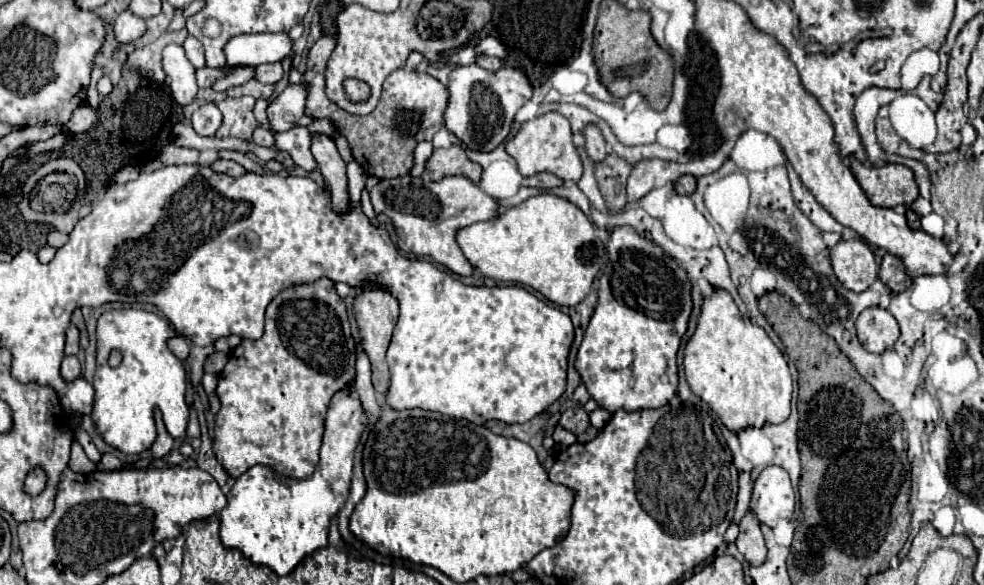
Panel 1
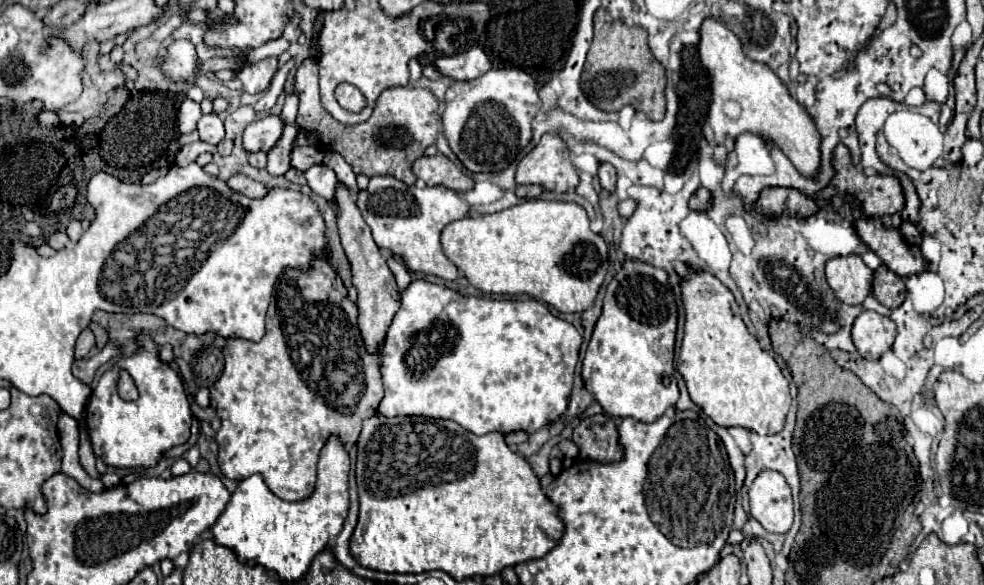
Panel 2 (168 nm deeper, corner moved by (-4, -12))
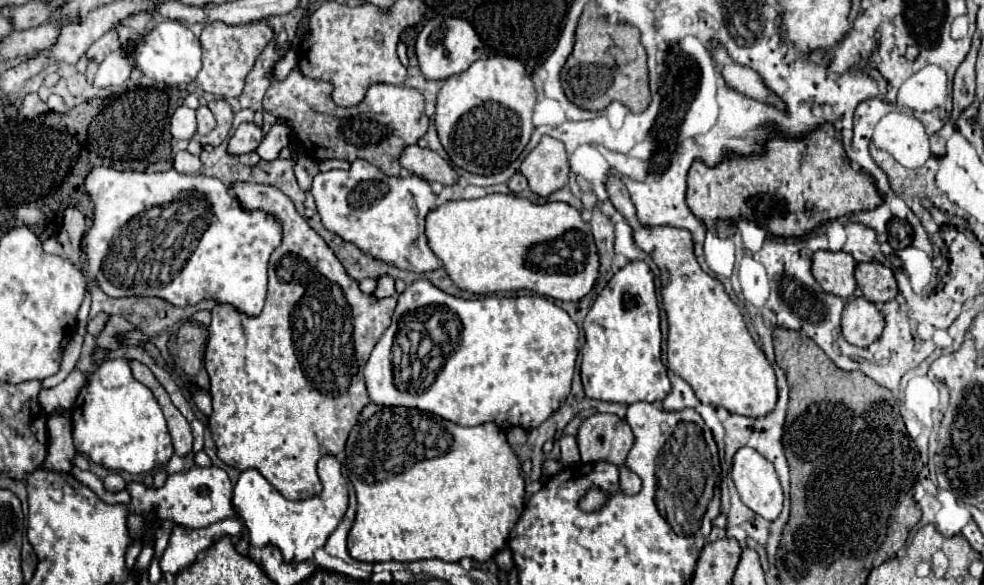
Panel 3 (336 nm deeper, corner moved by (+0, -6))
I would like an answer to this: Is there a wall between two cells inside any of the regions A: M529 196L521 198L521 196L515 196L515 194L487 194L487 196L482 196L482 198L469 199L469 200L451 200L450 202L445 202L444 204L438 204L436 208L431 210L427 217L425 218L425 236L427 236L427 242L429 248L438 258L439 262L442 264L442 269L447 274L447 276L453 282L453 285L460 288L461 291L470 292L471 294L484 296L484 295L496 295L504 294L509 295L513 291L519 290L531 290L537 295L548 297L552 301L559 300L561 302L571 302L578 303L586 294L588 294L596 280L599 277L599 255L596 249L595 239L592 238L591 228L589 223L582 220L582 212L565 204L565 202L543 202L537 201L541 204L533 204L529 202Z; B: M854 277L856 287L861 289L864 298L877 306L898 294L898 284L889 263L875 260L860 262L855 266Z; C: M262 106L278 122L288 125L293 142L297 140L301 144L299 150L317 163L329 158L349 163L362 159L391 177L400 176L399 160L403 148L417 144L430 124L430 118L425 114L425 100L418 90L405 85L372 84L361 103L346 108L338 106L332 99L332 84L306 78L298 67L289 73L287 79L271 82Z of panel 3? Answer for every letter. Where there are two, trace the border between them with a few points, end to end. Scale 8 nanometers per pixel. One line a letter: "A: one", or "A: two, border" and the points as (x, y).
A: one
B: one
C: one

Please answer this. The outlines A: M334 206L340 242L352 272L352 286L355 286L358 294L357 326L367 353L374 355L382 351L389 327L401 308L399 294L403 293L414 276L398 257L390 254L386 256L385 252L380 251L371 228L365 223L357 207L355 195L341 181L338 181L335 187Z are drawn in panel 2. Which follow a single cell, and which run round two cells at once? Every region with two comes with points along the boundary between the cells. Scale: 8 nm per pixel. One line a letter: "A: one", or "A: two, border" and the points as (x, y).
A: two, border (386, 256), (385, 261), (388, 269), (400, 292)

